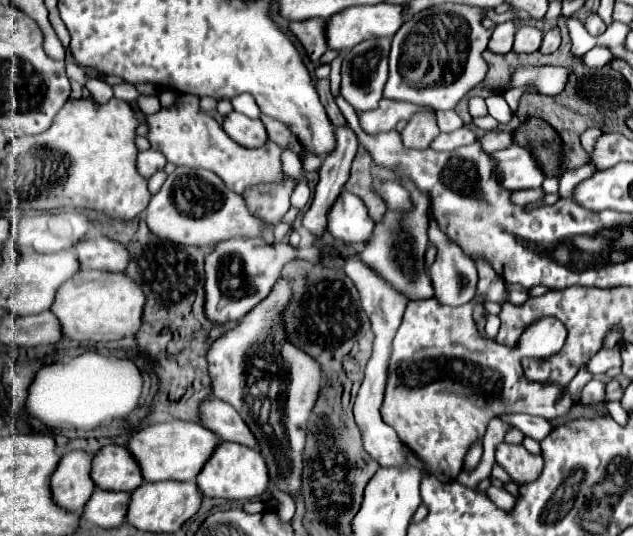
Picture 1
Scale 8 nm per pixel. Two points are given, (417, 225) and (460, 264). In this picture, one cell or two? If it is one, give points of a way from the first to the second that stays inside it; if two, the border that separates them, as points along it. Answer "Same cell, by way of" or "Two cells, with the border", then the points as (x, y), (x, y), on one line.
Two cells, with the border (430, 243), (428, 241), (427, 230), (429, 227), (428, 211), (429, 206), (431, 205)

